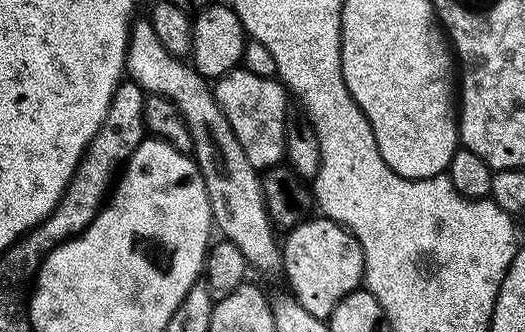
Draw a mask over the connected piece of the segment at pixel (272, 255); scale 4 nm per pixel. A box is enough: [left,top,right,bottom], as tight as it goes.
[126,18,282,276]

